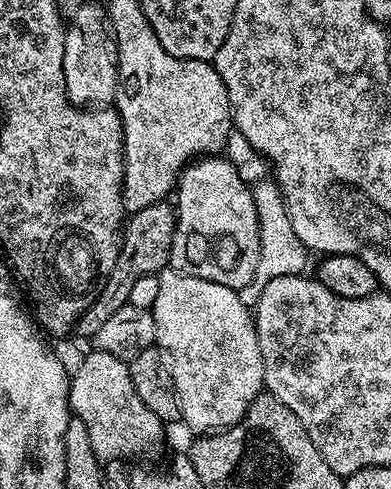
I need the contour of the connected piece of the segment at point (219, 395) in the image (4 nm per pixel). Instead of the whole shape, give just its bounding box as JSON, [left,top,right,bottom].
[151,266,265,432]

